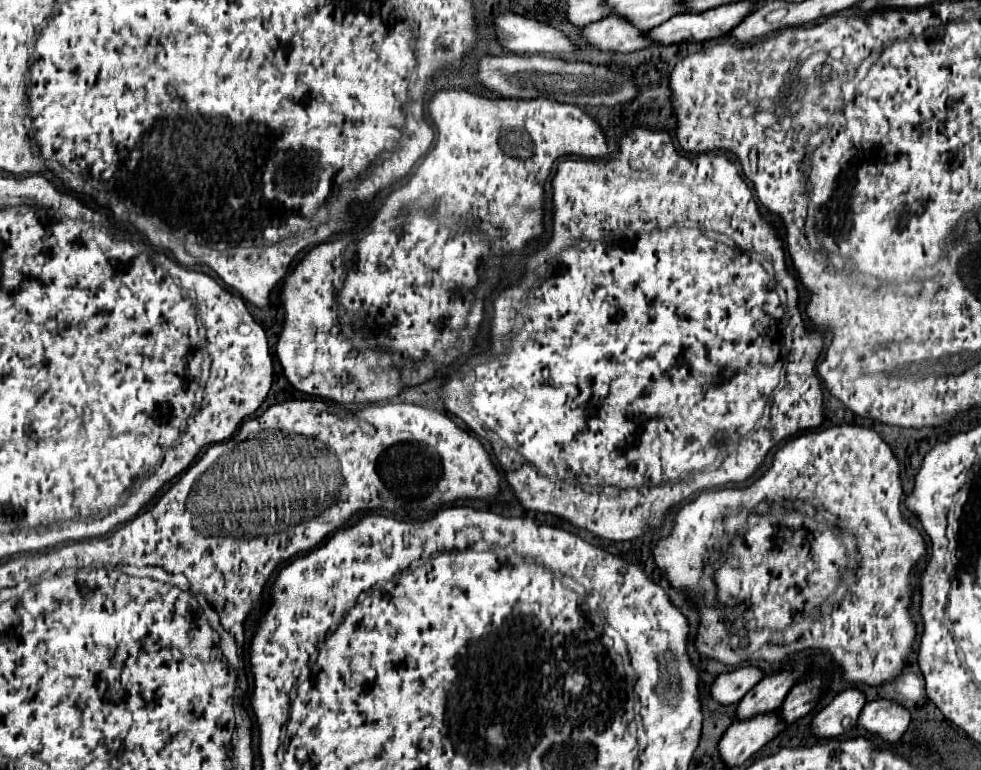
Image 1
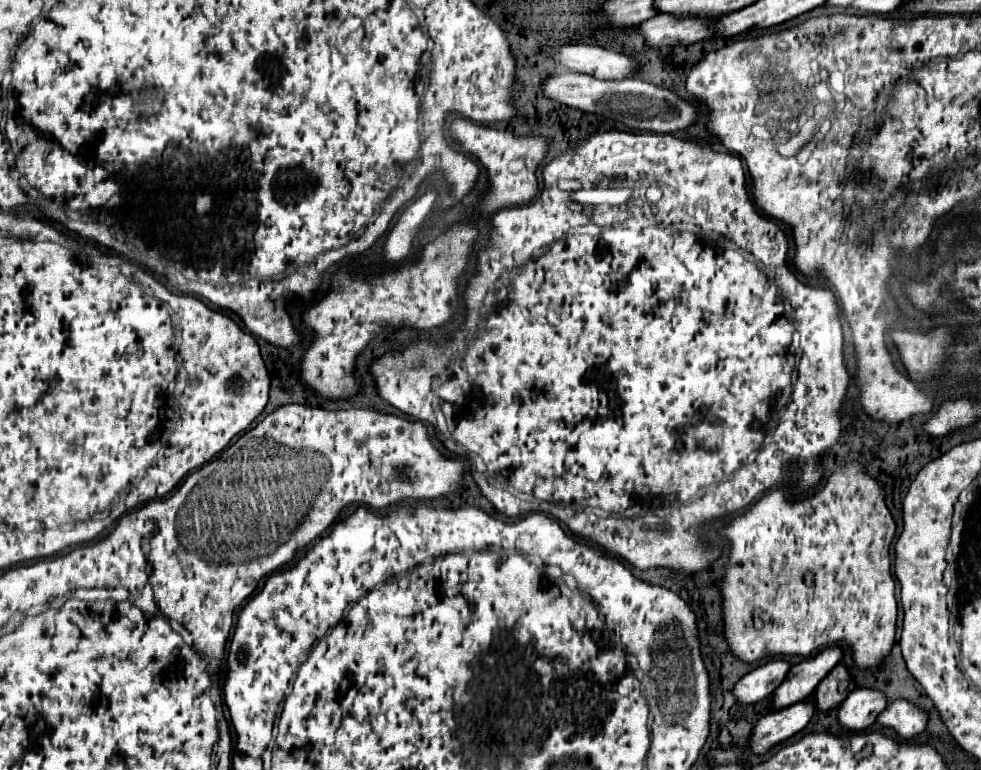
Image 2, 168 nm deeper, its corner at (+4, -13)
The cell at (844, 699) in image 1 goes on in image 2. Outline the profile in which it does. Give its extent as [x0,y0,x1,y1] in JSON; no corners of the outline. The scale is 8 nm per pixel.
[837,689,887,731]

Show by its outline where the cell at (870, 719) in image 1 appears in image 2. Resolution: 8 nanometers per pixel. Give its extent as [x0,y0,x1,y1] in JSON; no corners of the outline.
[877,699,927,739]

